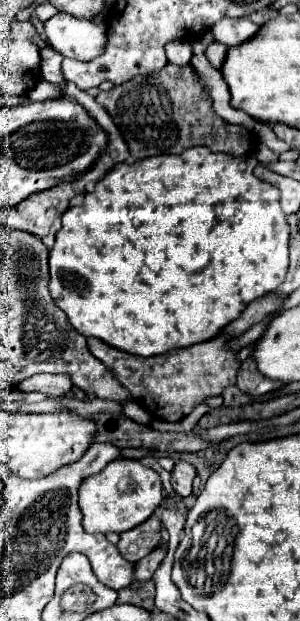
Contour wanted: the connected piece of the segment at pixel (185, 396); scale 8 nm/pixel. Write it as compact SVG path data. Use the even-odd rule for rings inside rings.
M218 335L206 343L168 351L164 355L154 355L148 359L114 349L94 337L88 339L88 349L116 375L116 379L132 393L136 401L140 401L140 405L144 405L154 417L174 423L182 421L196 405L204 403L208 397L220 397L226 387L236 385L240 359L238 353L228 347L230 339L230 335Z

